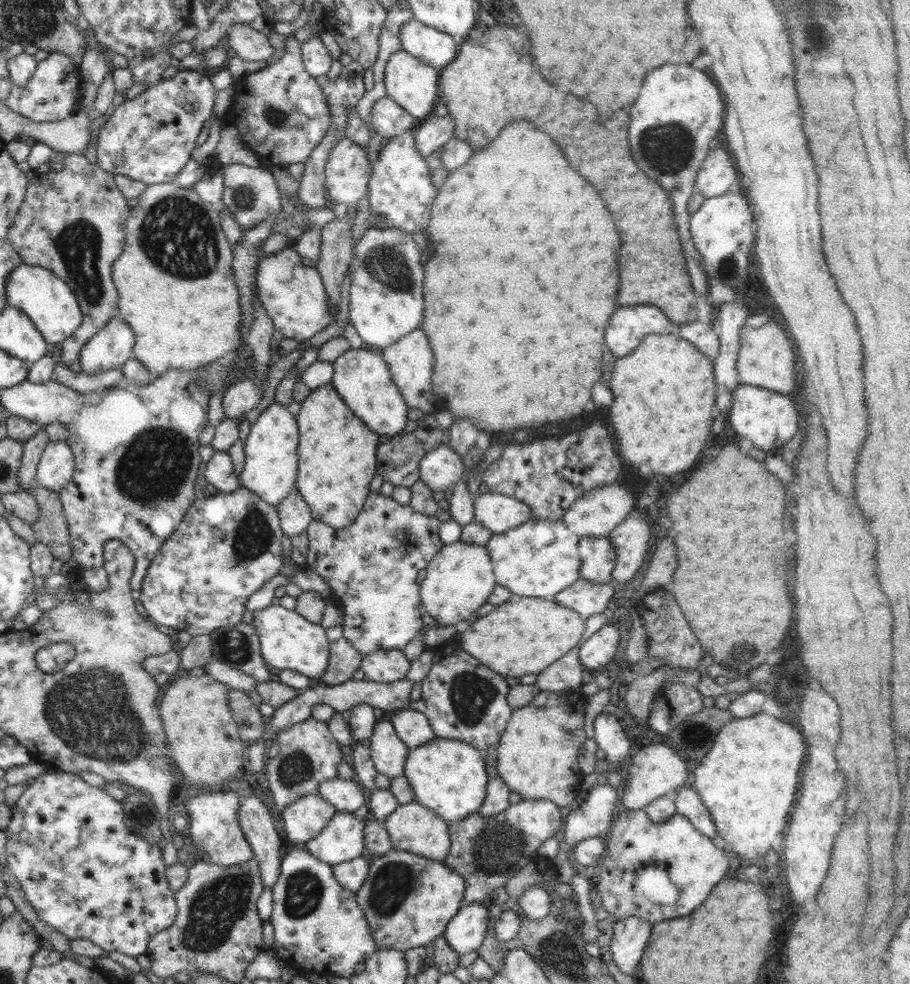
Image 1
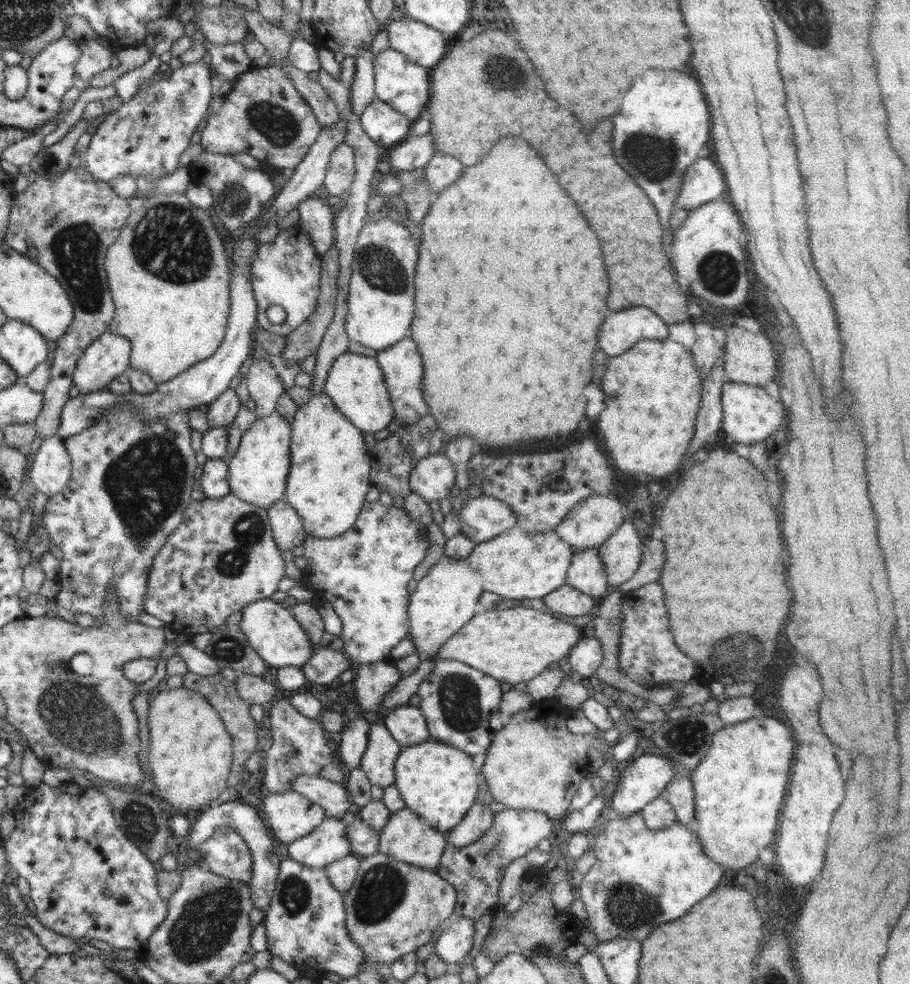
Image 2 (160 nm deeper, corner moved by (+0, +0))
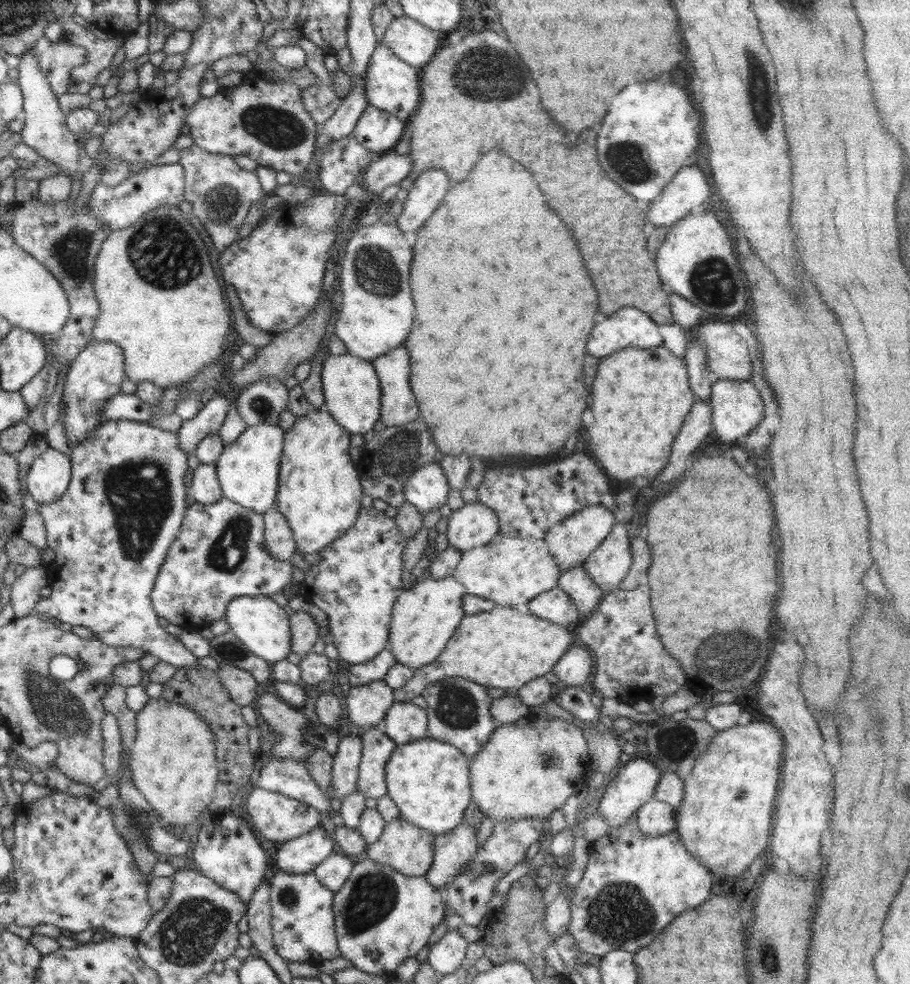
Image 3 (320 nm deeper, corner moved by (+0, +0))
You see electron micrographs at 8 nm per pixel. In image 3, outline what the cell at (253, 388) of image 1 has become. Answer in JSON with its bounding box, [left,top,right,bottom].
[177,392,234,453]

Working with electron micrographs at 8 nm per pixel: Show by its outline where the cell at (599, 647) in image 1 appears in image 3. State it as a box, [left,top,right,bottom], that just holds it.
[553,643,593,687]

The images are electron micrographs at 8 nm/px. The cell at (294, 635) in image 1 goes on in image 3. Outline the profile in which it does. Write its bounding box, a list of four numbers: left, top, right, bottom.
[225,596,291,663]

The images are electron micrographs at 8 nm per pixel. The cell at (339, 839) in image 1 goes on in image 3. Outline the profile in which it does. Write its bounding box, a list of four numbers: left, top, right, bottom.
[275,827,336,873]

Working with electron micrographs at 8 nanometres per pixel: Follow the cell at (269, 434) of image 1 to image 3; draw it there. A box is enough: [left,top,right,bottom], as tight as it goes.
[215,423,285,516]

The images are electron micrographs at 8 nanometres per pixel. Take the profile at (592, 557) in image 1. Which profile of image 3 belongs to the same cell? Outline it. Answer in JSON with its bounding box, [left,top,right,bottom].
[557,564,606,619]

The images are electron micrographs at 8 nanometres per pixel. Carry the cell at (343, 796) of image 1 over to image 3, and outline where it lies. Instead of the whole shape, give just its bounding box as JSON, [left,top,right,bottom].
[256,759,330,813]

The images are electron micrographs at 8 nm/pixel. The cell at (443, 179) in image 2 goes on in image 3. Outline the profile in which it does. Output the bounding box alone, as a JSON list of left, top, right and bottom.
[392,168,453,234]

